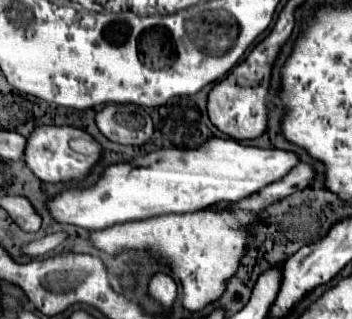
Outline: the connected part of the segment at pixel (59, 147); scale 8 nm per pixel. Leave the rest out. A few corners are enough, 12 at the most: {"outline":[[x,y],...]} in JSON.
{"outline":[[41,125],[23,161],[41,181],[83,179],[101,157],[85,131]]}

